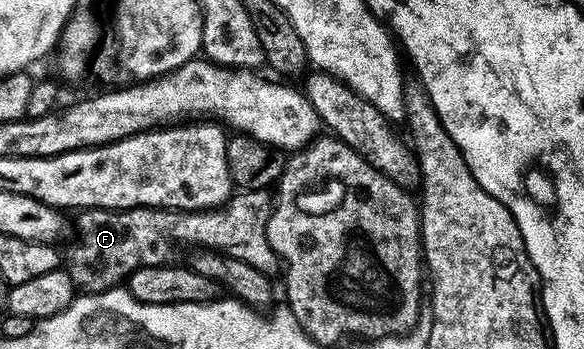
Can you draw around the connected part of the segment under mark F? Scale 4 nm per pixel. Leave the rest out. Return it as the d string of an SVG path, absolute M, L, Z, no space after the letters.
M246 189L243 191L233 192L229 197L228 202L225 205L220 206L219 209L197 209L195 211L177 211L174 209L86 209L79 214L80 217L76 221L76 229L80 232L80 238L76 241L76 246L72 249L72 254L67 254L66 257L66 270L71 275L75 284L79 286L81 290L88 293L105 293L107 289L117 288L130 274L134 271L138 271L142 267L154 267L161 264L161 257L154 255L155 251L159 249L162 243L176 243L178 241L196 241L197 246L207 247L209 249L216 249L219 253L225 253L230 255L234 259L242 259L242 263L250 263L250 267L255 267L257 271L262 271L267 277L275 278L277 274L281 272L282 262L279 255L274 251L274 247L270 247L270 239L266 235L266 227L268 226L268 220L272 214L274 208L274 197L267 189Z

